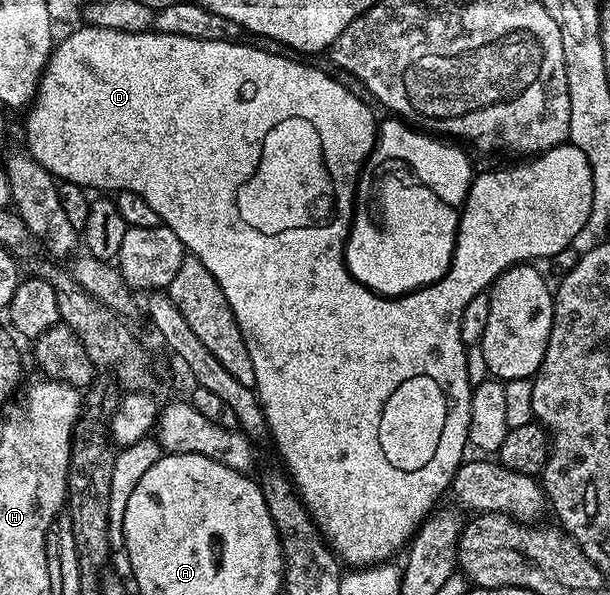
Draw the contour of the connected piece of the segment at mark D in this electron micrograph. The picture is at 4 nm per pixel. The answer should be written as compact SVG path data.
M81 24L78 30L73 30L65 39L58 41L54 45L53 53L49 56L49 62L45 66L45 71L41 74L41 82L37 86L37 95L33 97L31 105L28 107L27 113L29 115L25 118L25 142L29 154L39 164L43 164L43 168L47 168L47 172L51 172L54 178L61 182L74 182L77 186L83 186L90 191L101 190L97 192L109 192L105 190L113 190L112 192L120 192L123 190L130 190L135 192L135 196L143 196L143 200L147 200L147 204L151 204L151 208L155 208L155 212L160 216L162 223L171 228L171 232L175 232L175 236L179 236L179 240L185 246L186 251L192 257L198 258L203 264L203 268L207 268L207 272L211 272L211 276L215 276L215 280L219 284L219 288L223 288L223 296L227 300L227 304L231 308L231 312L235 316L235 320L239 324L239 332L243 332L243 340L247 344L247 352L251 352L251 364L255 368L255 389L257 391L257 399L261 401L261 407L265 413L265 419L269 425L268 433L273 434L273 442L277 445L277 450L281 453L281 458L285 461L284 469L287 471L288 477L291 479L296 491L301 496L301 503L309 509L310 514L313 515L313 522L321 529L324 534L326 542L337 555L338 559L346 567L349 568L368 568L374 564L384 563L392 554L400 555L402 551L408 547L412 537L417 533L417 527L421 525L431 514L433 505L441 498L441 493L444 490L448 491L453 485L453 475L462 464L466 457L465 448L470 445L468 438L469 417L471 416L471 402L473 391L470 387L467 378L467 356L466 345L461 338L461 321L463 320L463 308L467 308L467 303L470 300L475 300L475 296L486 293L489 287L493 285L498 276L505 270L510 270L513 266L520 266L522 264L533 264L538 260L536 258L553 258L556 254L561 254L577 237L581 234L581 229L584 231L589 225L589 213L591 212L591 204L593 203L593 173L591 172L591 164L589 157L582 152L579 147L572 144L562 144L545 151L540 156L530 157L528 160L521 160L518 166L509 166L506 170L489 170L486 174L478 173L473 179L473 183L469 185L469 194L465 198L465 204L461 210L461 223L457 229L457 246L453 249L453 263L449 265L449 273L438 282L431 283L430 286L423 286L419 290L414 290L412 294L403 294L400 298L383 298L373 290L368 290L366 286L359 285L352 276L349 275L349 270L345 267L345 241L349 238L349 226L353 223L353 208L355 205L355 195L357 193L357 183L359 175L369 157L373 152L373 147L377 144L377 128L379 125L378 119L373 119L373 110L360 98L357 94L352 94L351 91L345 90L345 86L341 82L336 82L329 74L324 74L321 70L316 70L313 66L308 66L308 61L301 60L297 63L296 57L284 58L281 54L272 54L269 50L260 50L257 46L240 46L241 42L221 41L221 40L203 40L203 39L189 39L187 36L181 35L167 35L158 32L146 32L128 34L127 32L112 30L111 28L93 26L88 24Z

